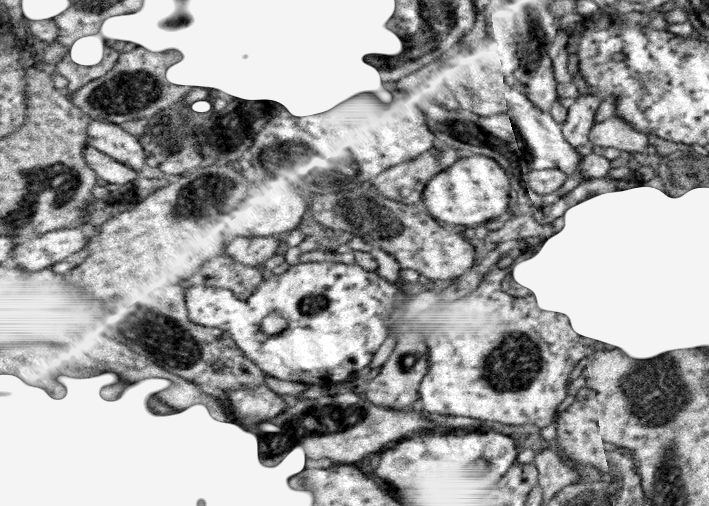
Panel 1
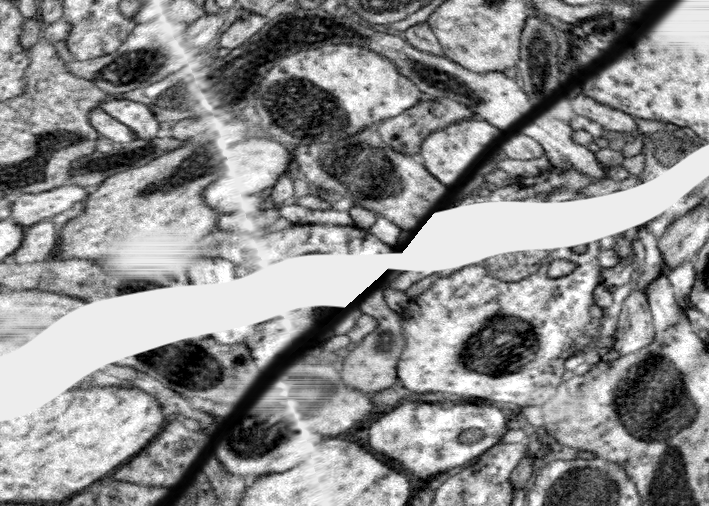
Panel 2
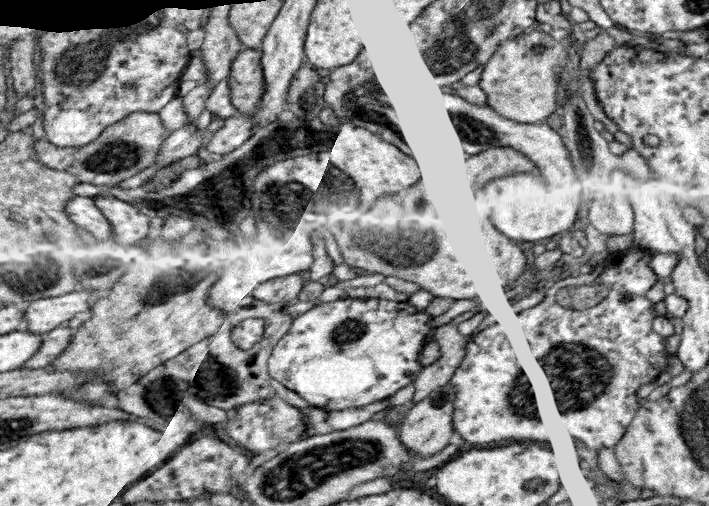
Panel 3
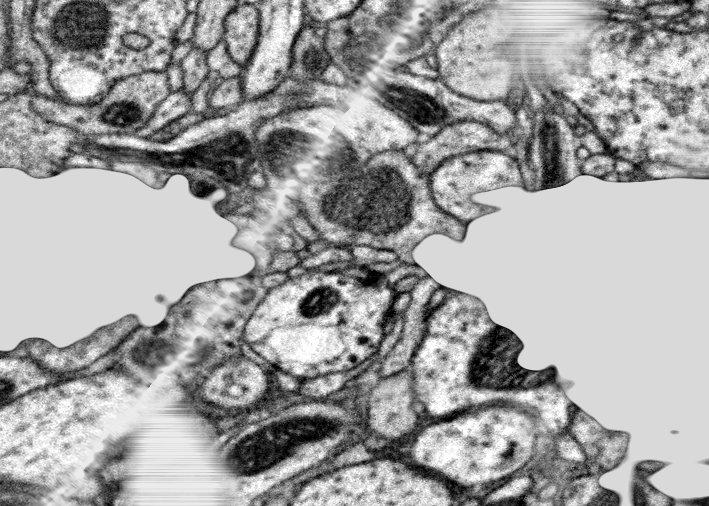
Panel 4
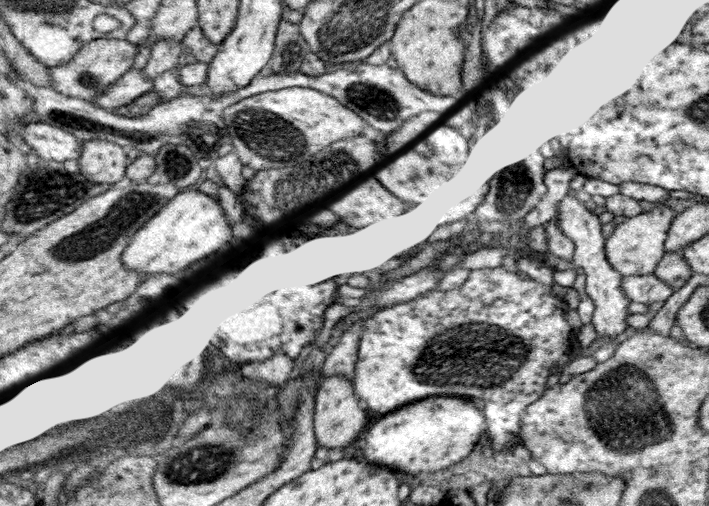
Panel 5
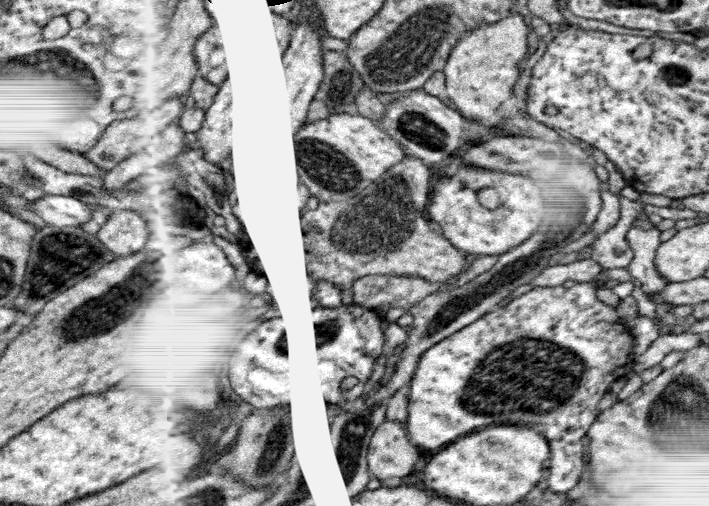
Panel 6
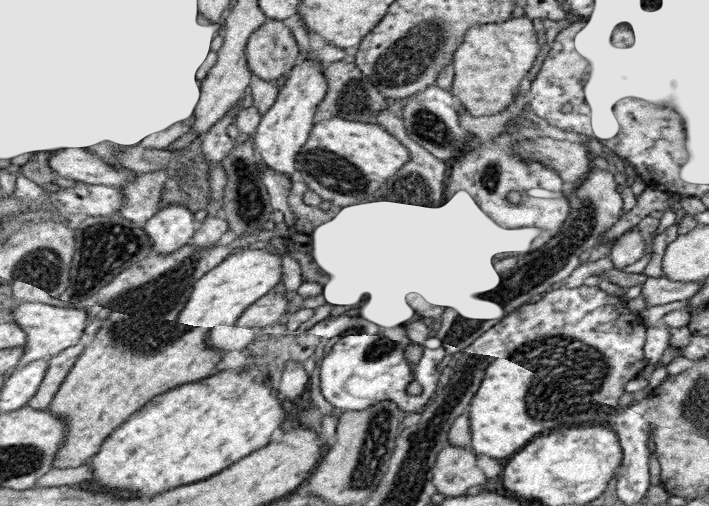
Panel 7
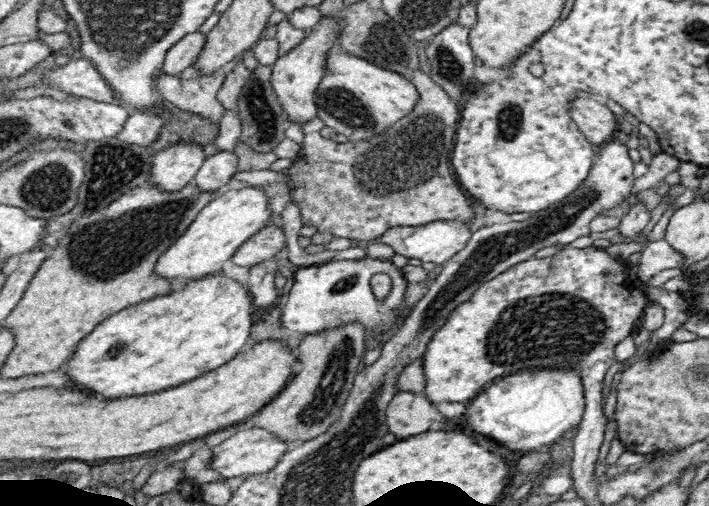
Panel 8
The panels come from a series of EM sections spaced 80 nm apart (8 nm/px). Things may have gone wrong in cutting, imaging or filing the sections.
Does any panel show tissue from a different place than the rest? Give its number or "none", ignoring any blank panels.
none

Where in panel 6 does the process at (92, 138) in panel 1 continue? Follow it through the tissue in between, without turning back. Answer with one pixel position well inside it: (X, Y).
(124, 232)

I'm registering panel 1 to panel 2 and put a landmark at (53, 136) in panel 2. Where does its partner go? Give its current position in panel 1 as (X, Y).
(42, 173)

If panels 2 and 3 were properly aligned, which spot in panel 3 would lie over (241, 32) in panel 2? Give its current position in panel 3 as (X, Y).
(235, 136)

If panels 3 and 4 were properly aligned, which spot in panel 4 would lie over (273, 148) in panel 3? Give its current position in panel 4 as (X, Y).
(277, 101)

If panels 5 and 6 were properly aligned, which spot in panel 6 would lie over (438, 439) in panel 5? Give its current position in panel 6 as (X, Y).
(500, 477)

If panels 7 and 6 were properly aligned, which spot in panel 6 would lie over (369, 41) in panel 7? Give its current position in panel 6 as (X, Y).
(360, 35)

